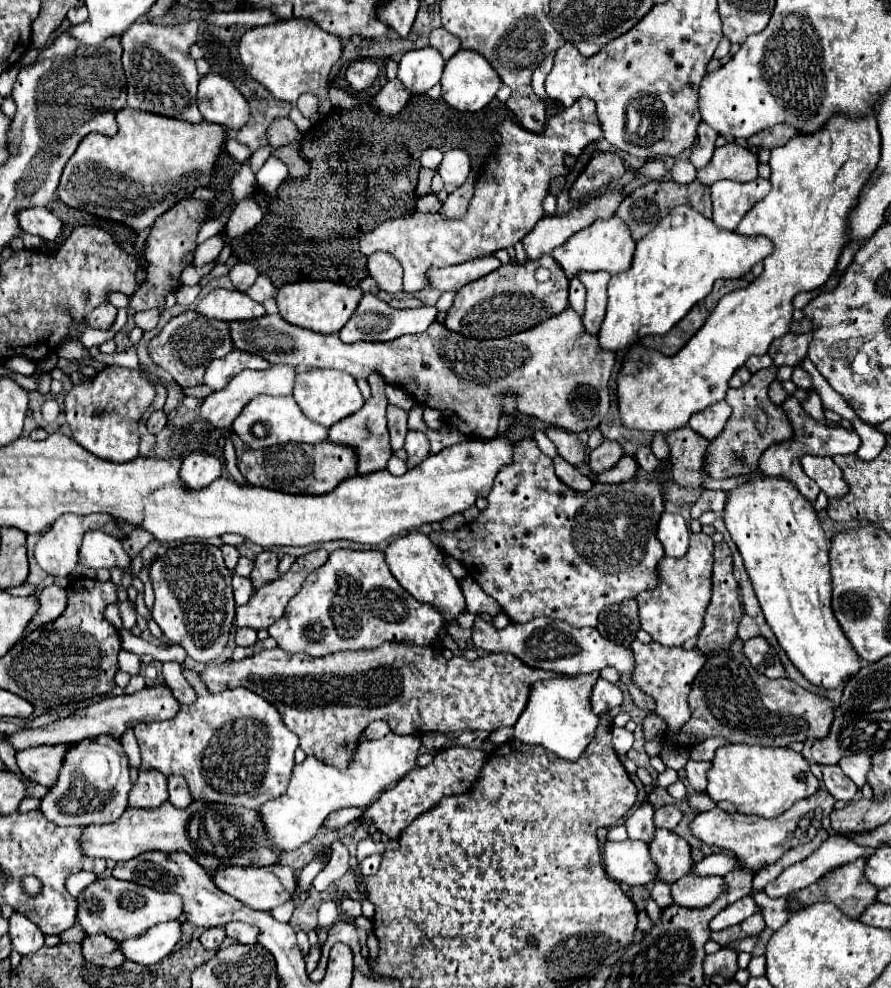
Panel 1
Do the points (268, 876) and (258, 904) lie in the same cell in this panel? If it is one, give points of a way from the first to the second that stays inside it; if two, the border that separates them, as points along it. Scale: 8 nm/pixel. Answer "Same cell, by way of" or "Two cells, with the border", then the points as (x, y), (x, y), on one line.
Same cell, by way of (269, 890)

